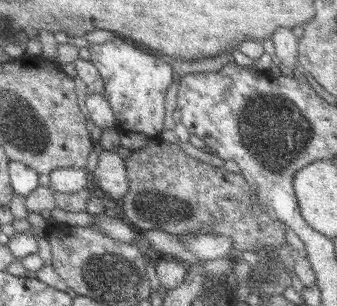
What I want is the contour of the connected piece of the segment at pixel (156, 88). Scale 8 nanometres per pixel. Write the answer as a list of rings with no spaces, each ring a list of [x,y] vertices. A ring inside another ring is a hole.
[[[116,38],[102,45],[90,45],[91,61],[101,79],[104,81],[104,97],[110,103],[116,122],[115,129],[121,135],[128,135],[136,131],[136,136],[141,142],[146,137],[158,138],[166,128],[165,121],[165,96],[170,92],[173,84],[173,69],[154,57],[150,52],[144,51],[143,47],[126,39]]]

